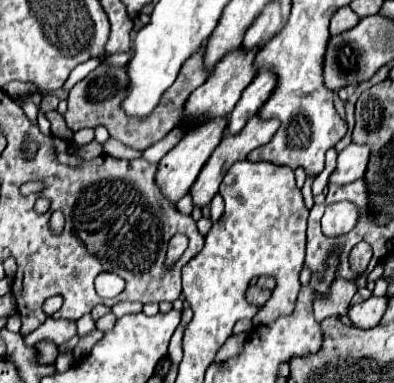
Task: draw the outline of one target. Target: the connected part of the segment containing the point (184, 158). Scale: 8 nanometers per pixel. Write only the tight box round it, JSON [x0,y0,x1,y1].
[156,118,226,206]

